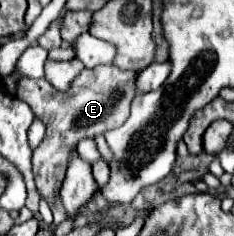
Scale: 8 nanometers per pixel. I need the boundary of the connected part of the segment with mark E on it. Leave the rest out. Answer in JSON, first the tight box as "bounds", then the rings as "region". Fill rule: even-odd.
{"bounds":[17,65,137,205],"region":[[[115,65],[83,69],[77,81],[73,81],[69,93],[57,93],[47,79],[21,77],[17,81],[17,97],[25,101],[47,127],[45,139],[33,151],[33,175],[41,199],[45,199],[49,205],[55,205],[57,193],[65,181],[73,147],[77,147],[77,143],[85,137],[97,137],[109,129],[115,129],[117,125],[123,125],[129,117],[129,105],[135,95],[137,73],[117,69]]]}

